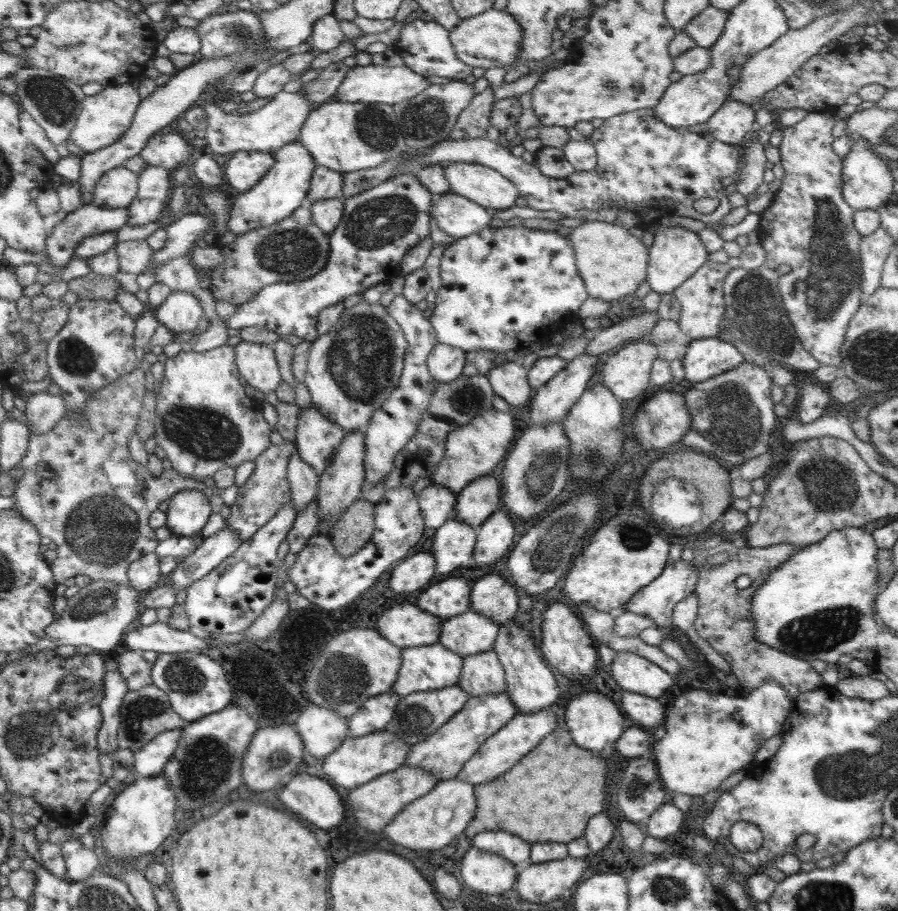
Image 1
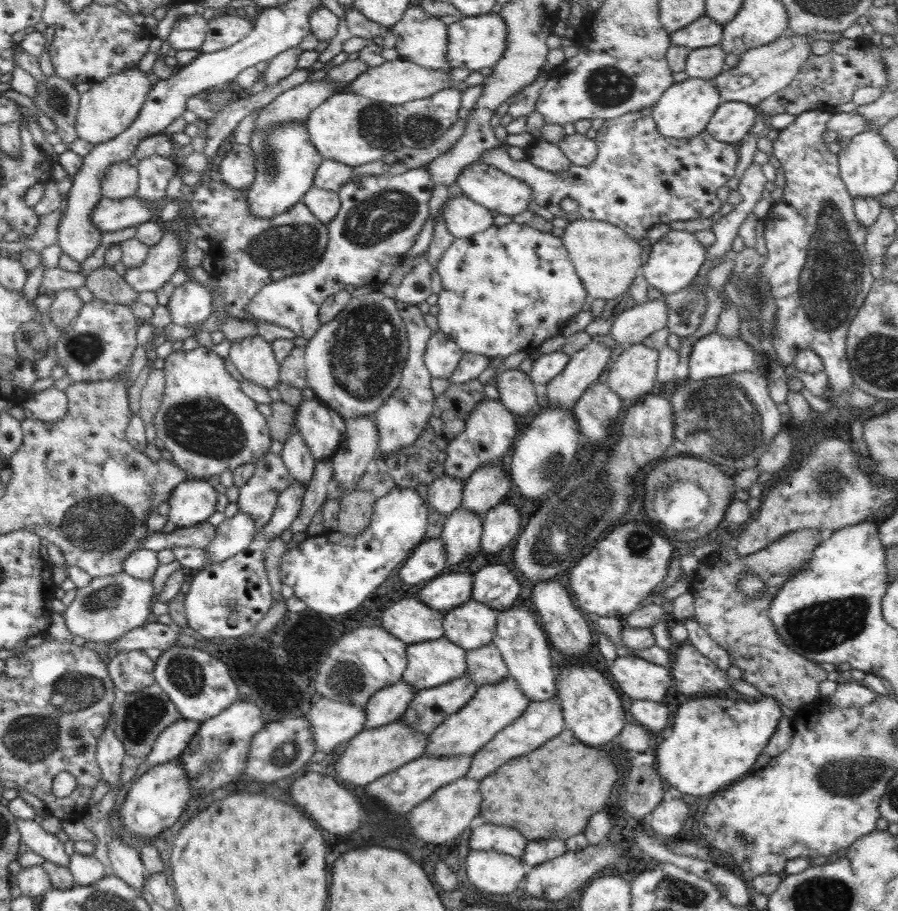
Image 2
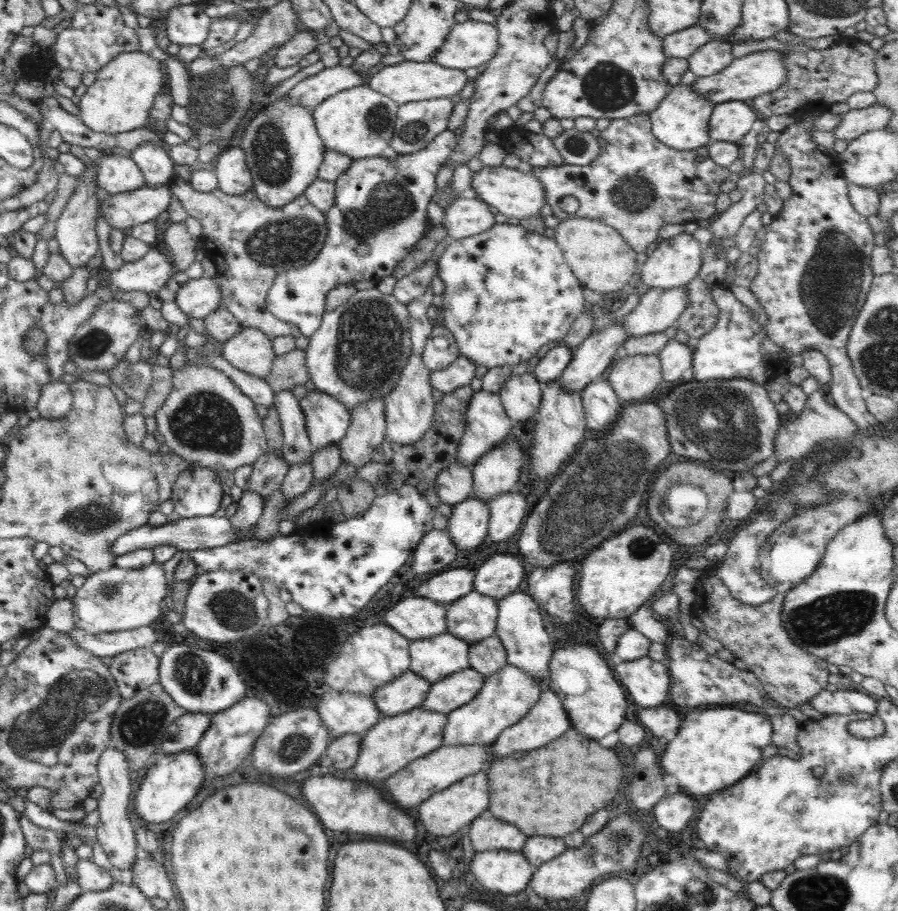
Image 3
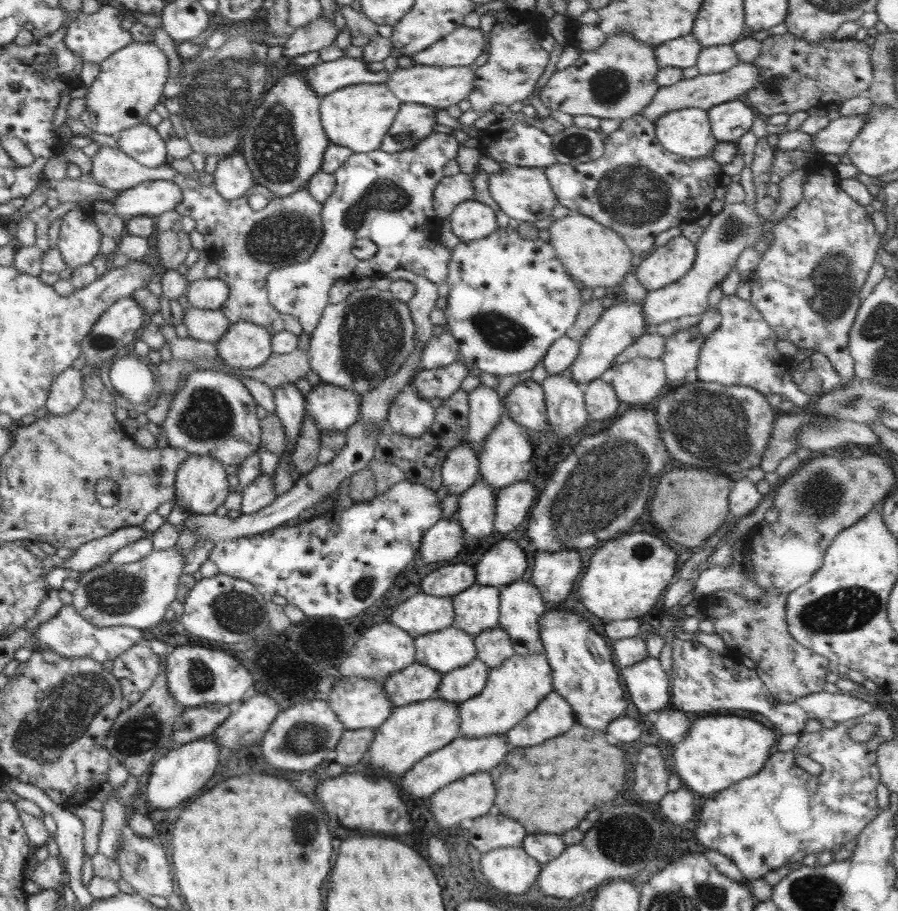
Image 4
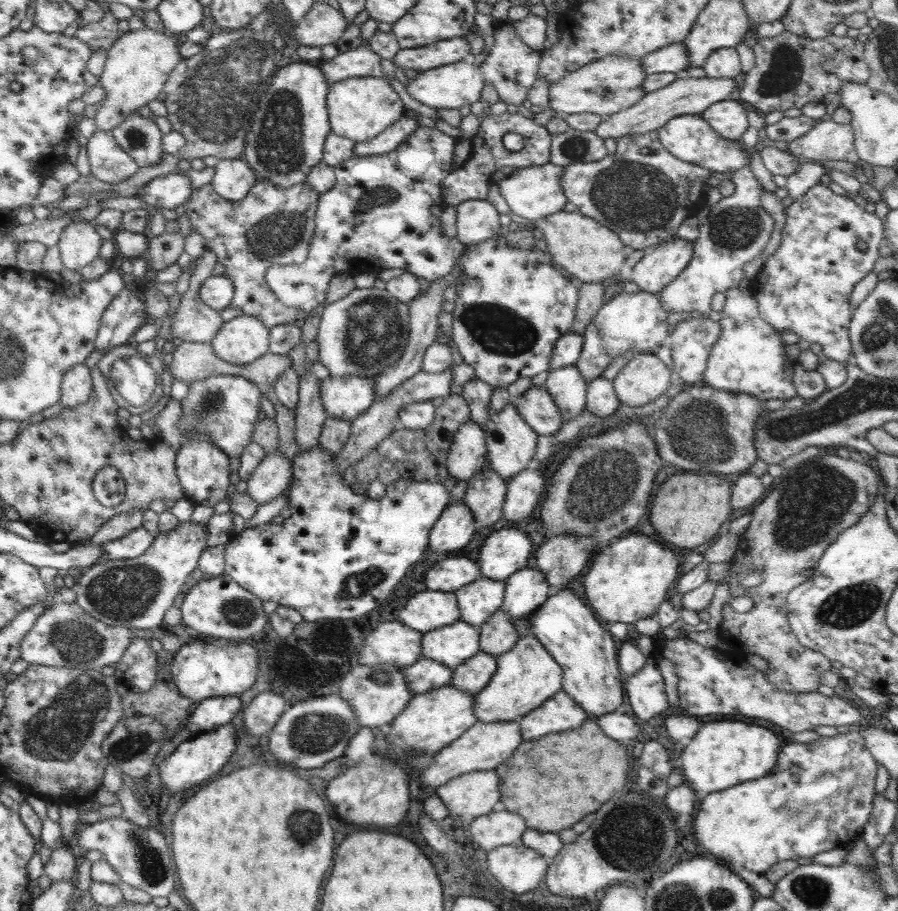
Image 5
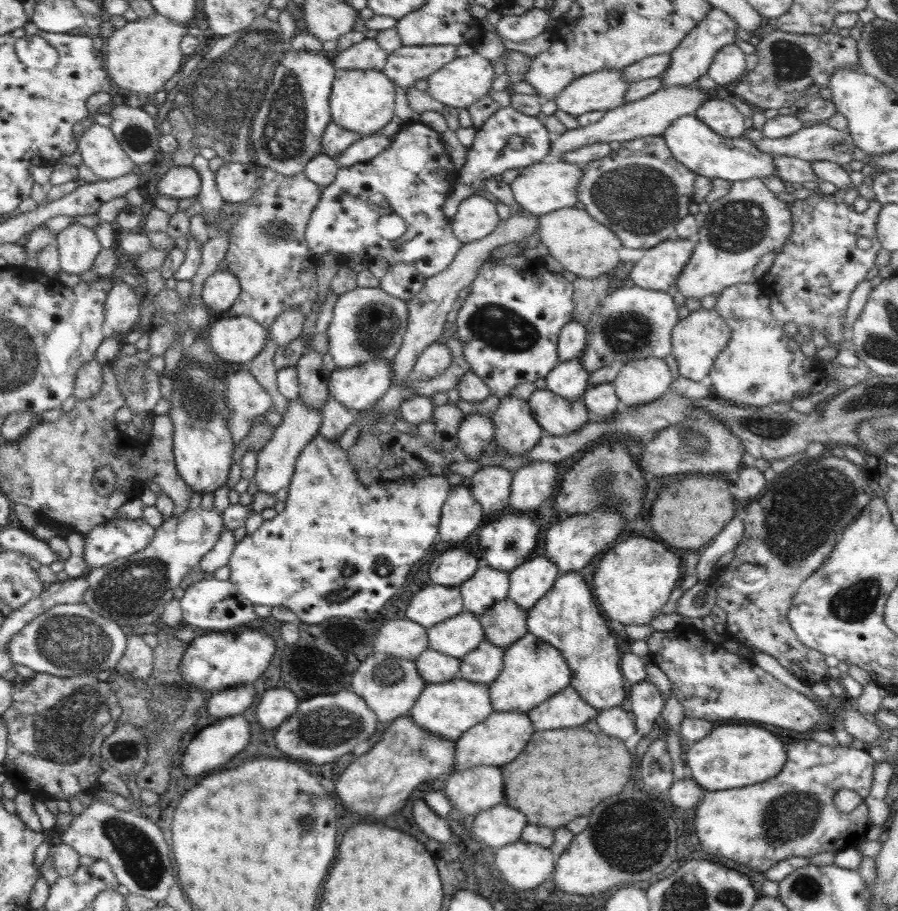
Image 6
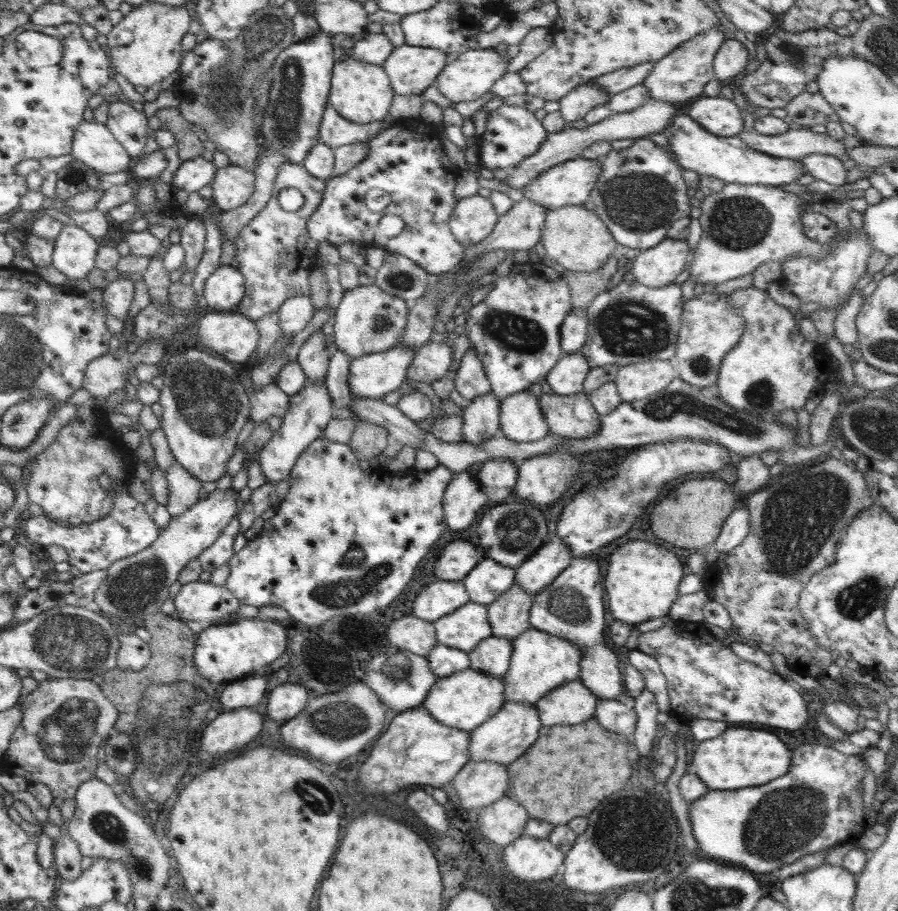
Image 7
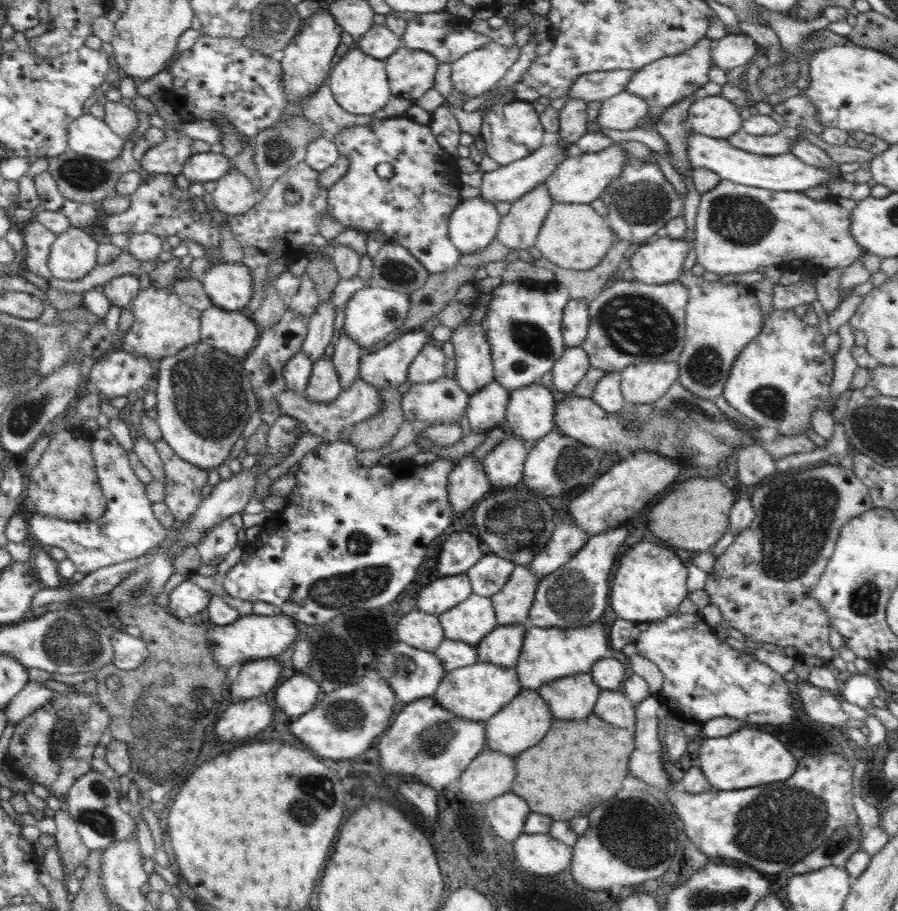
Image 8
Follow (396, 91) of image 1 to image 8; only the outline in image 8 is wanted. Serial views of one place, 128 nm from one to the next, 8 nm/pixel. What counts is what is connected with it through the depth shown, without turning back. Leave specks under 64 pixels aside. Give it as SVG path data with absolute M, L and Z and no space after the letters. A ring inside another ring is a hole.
M488 42L452 63L451 80L454 90L477 97L488 92L518 60L519 48Z

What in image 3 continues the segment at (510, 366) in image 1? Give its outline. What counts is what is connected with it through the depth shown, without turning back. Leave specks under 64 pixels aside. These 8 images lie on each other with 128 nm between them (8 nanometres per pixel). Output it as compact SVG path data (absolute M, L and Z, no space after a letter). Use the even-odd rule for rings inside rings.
M532 373L511 375L497 392L511 420L526 422L532 419L541 405L539 380Z

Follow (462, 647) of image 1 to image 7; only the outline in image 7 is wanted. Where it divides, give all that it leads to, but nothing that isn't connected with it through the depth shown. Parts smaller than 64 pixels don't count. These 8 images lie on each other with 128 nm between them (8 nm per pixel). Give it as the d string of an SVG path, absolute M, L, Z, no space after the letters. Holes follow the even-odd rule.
M482 557L462 581L470 602L487 607L515 583L515 569Z

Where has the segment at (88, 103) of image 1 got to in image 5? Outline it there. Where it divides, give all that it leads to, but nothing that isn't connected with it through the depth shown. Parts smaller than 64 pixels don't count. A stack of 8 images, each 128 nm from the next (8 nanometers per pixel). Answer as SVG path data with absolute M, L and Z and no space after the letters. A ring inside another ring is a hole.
M148 27L120 34L120 39L108 48L104 72L99 76L99 84L106 91L106 98L100 102L102 105L93 117L98 130L111 132L128 116L138 114L138 110L151 100L161 99L168 74L184 60L178 54L179 39L169 31L156 32Z

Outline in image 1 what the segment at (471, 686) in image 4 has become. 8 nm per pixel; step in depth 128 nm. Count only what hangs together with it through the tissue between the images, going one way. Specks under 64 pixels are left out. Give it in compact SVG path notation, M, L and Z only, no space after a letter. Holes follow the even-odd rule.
M460 685L442 687L438 690L429 690L419 693L407 694L399 697L396 712L392 720L385 726L385 730L395 734L406 744L413 745L424 740L429 734L432 734L437 728L448 722L448 719L454 716L468 700L468 693Z

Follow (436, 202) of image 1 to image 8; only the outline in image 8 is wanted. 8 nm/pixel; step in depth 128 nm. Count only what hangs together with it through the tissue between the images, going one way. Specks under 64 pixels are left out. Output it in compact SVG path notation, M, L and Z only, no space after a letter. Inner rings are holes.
M482 197L461 199L451 212L449 237L463 254L486 248L497 236L501 216L490 201Z

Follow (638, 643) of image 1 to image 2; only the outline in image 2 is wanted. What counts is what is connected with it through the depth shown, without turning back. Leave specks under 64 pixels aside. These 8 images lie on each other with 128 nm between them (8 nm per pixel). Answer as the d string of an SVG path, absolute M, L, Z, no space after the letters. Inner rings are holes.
M600 616L598 618L598 631L594 629L601 636L610 637L615 644L617 654L620 657L626 657L628 655L636 656L653 662L654 664L670 667L672 662L672 654L666 649L658 647L658 645L652 645L644 650L633 650L633 648L627 648L621 641L621 630L623 626L619 617L606 617Z

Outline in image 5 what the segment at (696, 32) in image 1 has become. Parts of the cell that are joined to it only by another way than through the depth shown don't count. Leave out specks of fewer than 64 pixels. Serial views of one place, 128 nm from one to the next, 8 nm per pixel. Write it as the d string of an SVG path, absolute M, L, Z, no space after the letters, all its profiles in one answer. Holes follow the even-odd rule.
M684 42L673 43L651 54L646 54L640 58L640 63L648 75L660 72L680 74L690 67L690 57L688 57L688 49Z

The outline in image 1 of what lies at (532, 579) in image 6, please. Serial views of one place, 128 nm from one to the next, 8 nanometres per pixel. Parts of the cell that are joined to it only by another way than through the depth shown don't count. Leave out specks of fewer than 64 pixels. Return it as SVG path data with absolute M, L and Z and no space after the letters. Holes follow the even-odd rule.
M514 621L501 624L492 650L497 654L507 682L506 692L510 700L516 705L517 713L538 712L548 709L558 700L558 685L552 673L552 667L544 660L538 647L538 634L536 630L524 630Z

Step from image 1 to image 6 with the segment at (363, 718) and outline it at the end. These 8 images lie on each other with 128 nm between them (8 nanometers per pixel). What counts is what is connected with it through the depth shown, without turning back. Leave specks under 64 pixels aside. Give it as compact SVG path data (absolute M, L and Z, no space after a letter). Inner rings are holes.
M430 648L415 660L418 674L428 683L451 681L460 674L461 660Z

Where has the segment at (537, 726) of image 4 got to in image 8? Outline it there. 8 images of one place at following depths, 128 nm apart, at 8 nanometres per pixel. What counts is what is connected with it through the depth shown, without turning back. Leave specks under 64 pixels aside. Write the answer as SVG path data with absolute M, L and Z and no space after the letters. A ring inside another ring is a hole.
M580 673L556 678L537 691L547 702L553 718L580 720L593 712L601 688L590 673Z

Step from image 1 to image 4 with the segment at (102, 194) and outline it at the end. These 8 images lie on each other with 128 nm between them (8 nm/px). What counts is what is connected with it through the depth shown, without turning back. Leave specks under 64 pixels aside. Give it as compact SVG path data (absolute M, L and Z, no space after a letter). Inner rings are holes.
M102 145L91 160L91 175L95 181L113 191L123 191L146 181L172 181L179 175L171 162L150 168L136 162L118 147Z

